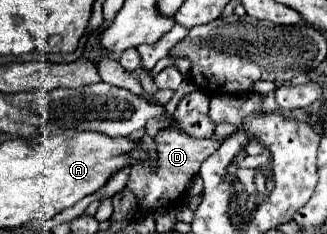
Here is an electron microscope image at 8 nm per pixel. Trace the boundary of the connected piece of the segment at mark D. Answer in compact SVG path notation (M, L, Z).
M168 128L159 131L154 138L157 147L157 160L151 166L149 162L135 164L131 168L131 176L127 186L135 192L139 198L139 206L143 208L153 208L157 202L175 202L183 196L187 182L199 172L201 162L209 158L217 150L217 140L213 138L191 138L189 134L181 132L177 128Z

